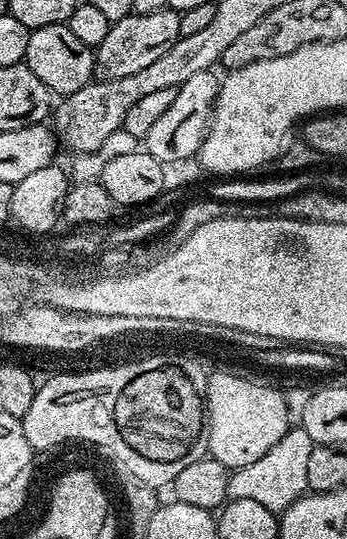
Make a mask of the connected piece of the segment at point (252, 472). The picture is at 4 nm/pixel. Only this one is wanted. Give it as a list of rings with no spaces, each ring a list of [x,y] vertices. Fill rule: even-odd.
[[[291,427],[255,463],[247,463],[247,467],[239,467],[232,470],[229,475],[229,497],[232,499],[255,499],[255,503],[263,503],[263,507],[270,509],[272,513],[282,514],[291,503],[305,496],[309,489],[307,483],[307,462],[311,451],[315,448],[311,435],[300,427]]]

